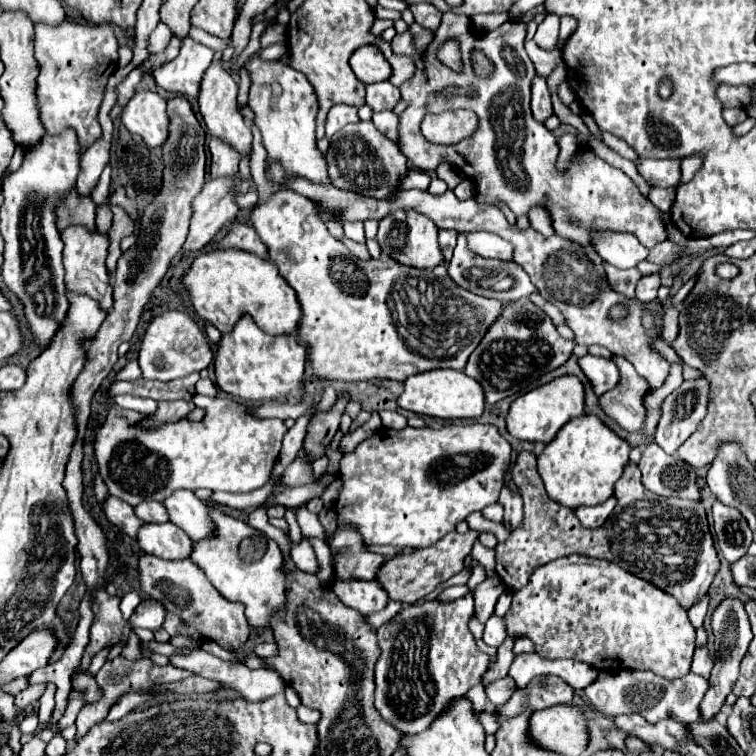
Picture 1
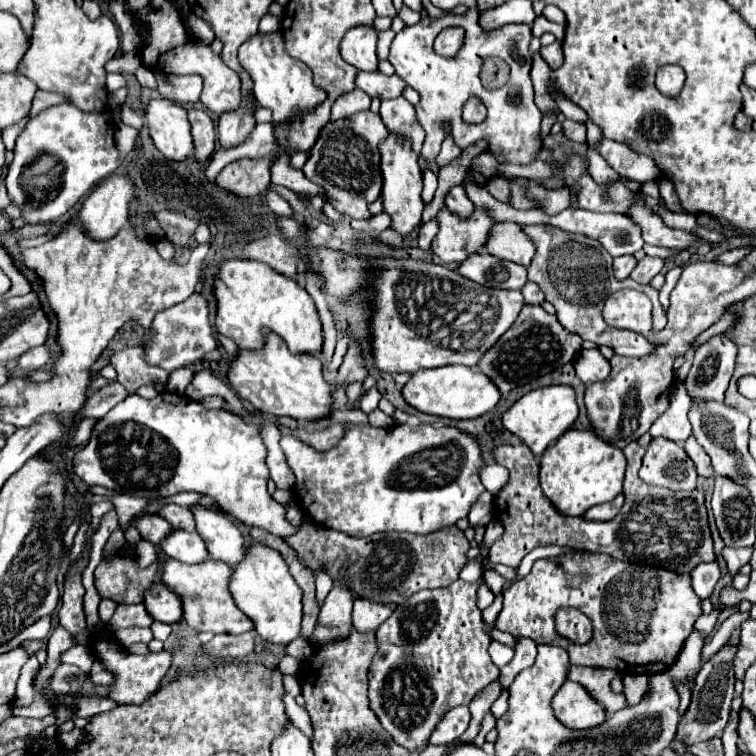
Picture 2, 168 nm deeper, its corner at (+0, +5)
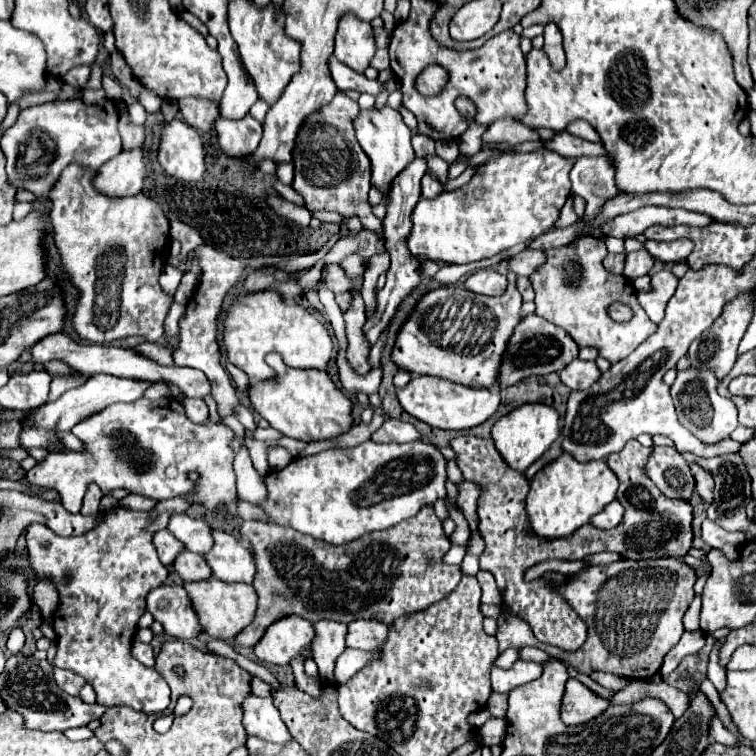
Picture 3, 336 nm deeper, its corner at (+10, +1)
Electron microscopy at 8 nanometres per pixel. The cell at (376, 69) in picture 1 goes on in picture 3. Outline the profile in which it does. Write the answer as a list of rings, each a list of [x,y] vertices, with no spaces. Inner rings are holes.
[[[346,14],[344,18],[340,18],[334,56],[352,70],[364,72],[370,66],[374,52],[376,42],[370,22],[364,22],[354,14]]]

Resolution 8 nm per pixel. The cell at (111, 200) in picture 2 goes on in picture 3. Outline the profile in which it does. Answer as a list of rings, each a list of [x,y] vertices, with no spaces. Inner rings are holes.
[[[144,148],[122,150],[116,158],[108,160],[100,174],[96,176],[94,184],[104,194],[112,196],[132,196],[142,192],[146,178],[146,164],[144,164]]]

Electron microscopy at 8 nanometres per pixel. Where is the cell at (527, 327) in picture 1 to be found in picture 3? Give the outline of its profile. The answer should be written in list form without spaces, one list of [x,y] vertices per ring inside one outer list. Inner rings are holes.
[[[528,314],[526,318],[522,318],[522,322],[518,324],[518,328],[510,338],[498,382],[502,388],[506,388],[528,376],[544,376],[550,372],[560,372],[576,358],[578,358],[578,344],[572,340],[572,336],[566,330],[550,324],[548,320],[536,314]]]

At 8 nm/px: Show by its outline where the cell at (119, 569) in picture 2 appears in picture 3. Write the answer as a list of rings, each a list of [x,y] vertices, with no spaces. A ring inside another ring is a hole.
[[[116,506],[100,512],[100,522],[92,530],[88,530],[88,534],[76,538],[62,538],[54,534],[46,524],[36,522],[32,524],[32,538],[28,544],[30,570],[34,572],[36,580],[50,578],[60,594],[58,608],[52,616],[52,628],[58,638],[58,652],[52,664],[86,678],[88,684],[92,684],[102,706],[132,706],[148,714],[160,714],[170,704],[170,688],[164,678],[156,670],[140,664],[130,654],[132,640],[138,630],[138,620],[146,612],[146,594],[150,594],[156,586],[162,586],[168,576],[168,570],[158,560],[156,548],[152,544],[154,534],[146,532],[146,528],[156,518],[158,512],[154,510],[140,512]]]

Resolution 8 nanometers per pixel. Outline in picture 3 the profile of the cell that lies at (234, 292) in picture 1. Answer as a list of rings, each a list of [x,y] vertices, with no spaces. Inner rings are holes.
[[[276,292],[242,294],[226,316],[224,344],[228,348],[228,360],[244,370],[252,382],[274,378],[272,368],[264,362],[264,356],[278,352],[284,364],[290,368],[314,368],[326,370],[334,356],[334,344],[324,324],[298,304],[286,304]]]

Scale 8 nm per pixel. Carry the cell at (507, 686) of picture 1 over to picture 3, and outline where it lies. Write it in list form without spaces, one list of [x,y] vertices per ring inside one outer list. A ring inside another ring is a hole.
[[[492,718],[488,720],[480,730],[478,730],[478,736],[480,736],[480,742],[484,742],[484,746],[498,746],[502,744],[504,740],[504,734],[506,734],[506,720],[504,718]]]

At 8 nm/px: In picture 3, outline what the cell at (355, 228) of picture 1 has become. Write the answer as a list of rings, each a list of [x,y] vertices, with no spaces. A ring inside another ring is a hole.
[[[277,180],[273,187],[284,199],[294,204],[298,204],[299,206],[304,206],[303,198],[291,186],[284,185],[279,180]]]

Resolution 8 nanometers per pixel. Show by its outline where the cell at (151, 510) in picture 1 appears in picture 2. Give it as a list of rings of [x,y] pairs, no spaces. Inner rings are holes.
[[[166,502],[160,510],[158,516],[162,516],[164,520],[168,520],[172,524],[172,528],[180,528],[180,530],[194,530],[194,518],[192,512],[186,506],[178,506],[172,502]]]

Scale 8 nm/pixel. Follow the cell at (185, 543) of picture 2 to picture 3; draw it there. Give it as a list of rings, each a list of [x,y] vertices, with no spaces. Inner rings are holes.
[[[184,550],[176,558],[174,566],[184,582],[202,582],[202,580],[208,580],[212,576],[212,568],[208,566],[208,562],[202,556],[192,554],[188,550]]]

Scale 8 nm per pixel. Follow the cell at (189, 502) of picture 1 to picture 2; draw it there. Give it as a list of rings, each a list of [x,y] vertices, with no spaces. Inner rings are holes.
[[[200,504],[188,506],[194,514],[196,532],[204,538],[208,552],[226,564],[236,564],[244,556],[244,536],[236,528],[236,524],[216,510],[210,510]]]

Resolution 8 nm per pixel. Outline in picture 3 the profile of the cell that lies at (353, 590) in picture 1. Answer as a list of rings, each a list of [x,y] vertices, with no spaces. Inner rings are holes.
[[[354,620],[348,624],[346,644],[350,648],[376,652],[388,638],[388,626],[376,620]]]

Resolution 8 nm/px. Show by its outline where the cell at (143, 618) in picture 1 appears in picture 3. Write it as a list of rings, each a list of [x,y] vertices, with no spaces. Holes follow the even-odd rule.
[[[160,586],[148,594],[146,602],[148,612],[154,614],[154,620],[164,624],[170,636],[190,640],[202,632],[184,586]]]

